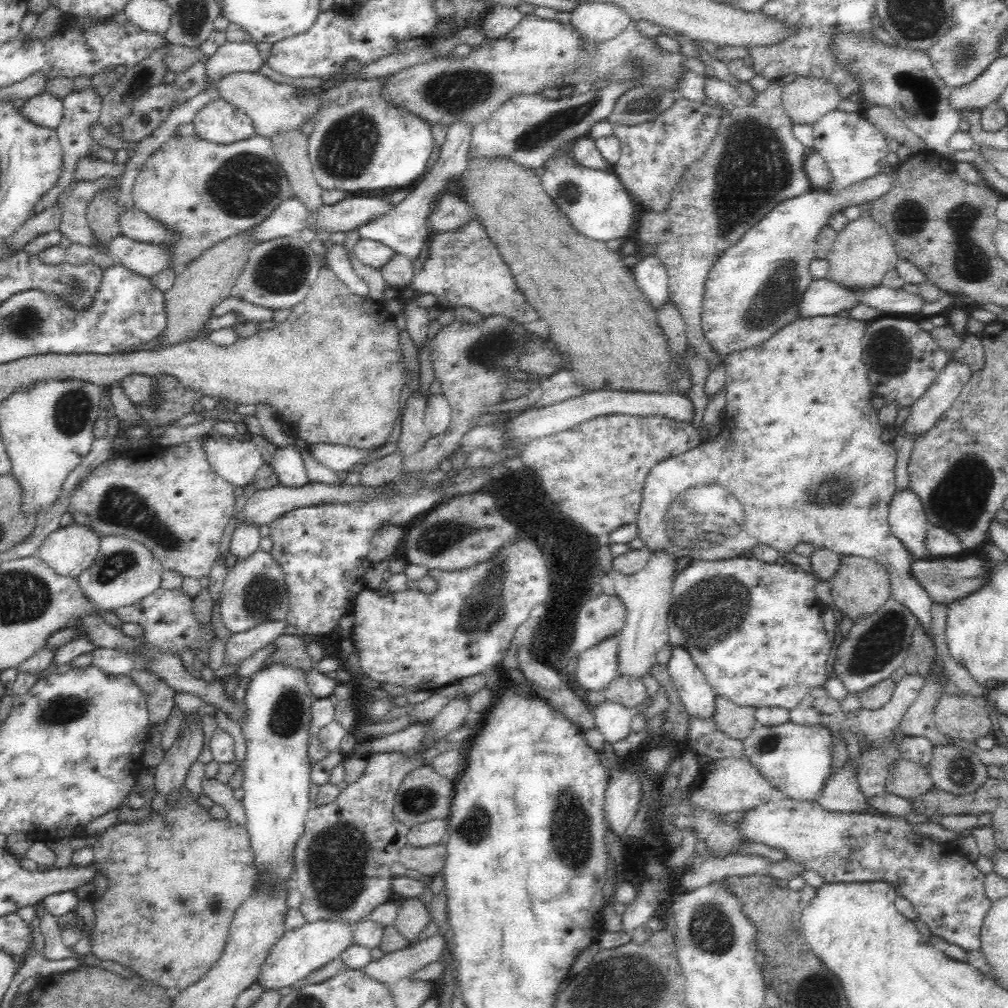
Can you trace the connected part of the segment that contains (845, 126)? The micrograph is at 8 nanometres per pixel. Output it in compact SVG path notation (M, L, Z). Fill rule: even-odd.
M838 109L816 120L813 124L812 148L824 159L830 171L829 185L824 188L827 192L845 190L870 176L876 176L889 165L888 140L859 111L845 112Z

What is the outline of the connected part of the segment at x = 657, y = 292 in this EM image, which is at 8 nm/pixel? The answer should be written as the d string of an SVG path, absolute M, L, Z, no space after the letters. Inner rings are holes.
M655 252L644 254L632 267L638 286L646 293L650 303L658 308L669 298L669 277L667 267Z

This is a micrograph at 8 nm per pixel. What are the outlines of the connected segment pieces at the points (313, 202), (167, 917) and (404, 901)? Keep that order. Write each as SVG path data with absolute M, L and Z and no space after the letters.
M300 130L282 132L270 138L295 197L302 202L306 214L314 215L325 203L321 197L323 188L312 173L307 140Z
M181 796L177 809L170 809L167 805L161 815L152 812L142 823L117 823L106 829L105 834L92 846L94 849L94 863L108 880L108 890L104 898L92 899L96 909L96 926L92 928L92 954L102 960L114 960L125 967L134 969L140 977L151 980L154 984L164 987L171 992L182 991L192 984L196 984L202 976L206 975L217 964L216 960L222 956L230 932L230 924L237 908L251 895L256 881L256 865L254 865L254 849L246 829L240 825L230 823L228 818L212 820L207 813L208 809L199 807L191 797Z
M394 895L392 898L398 904L398 918L394 926L402 935L406 935L408 946L416 943L413 938L430 922L430 914L417 897L403 898Z

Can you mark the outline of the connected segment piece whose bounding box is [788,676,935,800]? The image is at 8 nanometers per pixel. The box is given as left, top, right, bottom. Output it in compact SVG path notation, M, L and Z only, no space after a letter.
M906 676L895 686L894 693L887 704L878 710L860 707L854 712L843 710L841 702L832 698L826 689L816 689L802 702L801 706L789 712L788 723L828 729L832 735L833 744L844 742L846 734L854 735L858 741L865 740L867 744L870 744L868 748L860 745L860 758L858 758L858 768L855 770L858 788L862 796L870 800L870 798L884 796L887 793L886 786L889 783L892 768L901 759L918 762L924 766L928 765L931 760L935 747L928 739L924 736L905 737L899 732L899 727L909 712L909 708L917 702L925 684L925 677Z

